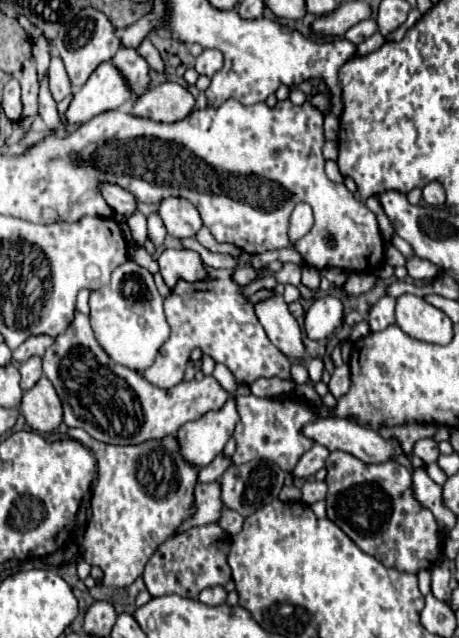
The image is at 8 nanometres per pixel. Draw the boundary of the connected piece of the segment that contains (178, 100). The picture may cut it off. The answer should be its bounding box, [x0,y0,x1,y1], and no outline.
[132,83,194,123]

